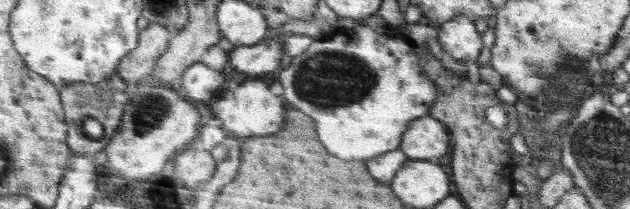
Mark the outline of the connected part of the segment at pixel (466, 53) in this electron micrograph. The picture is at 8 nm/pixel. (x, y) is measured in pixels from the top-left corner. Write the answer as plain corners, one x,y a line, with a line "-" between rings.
456,16
440,24
438,42
442,49
457,61
476,61
482,48
481,35
475,22
464,16

